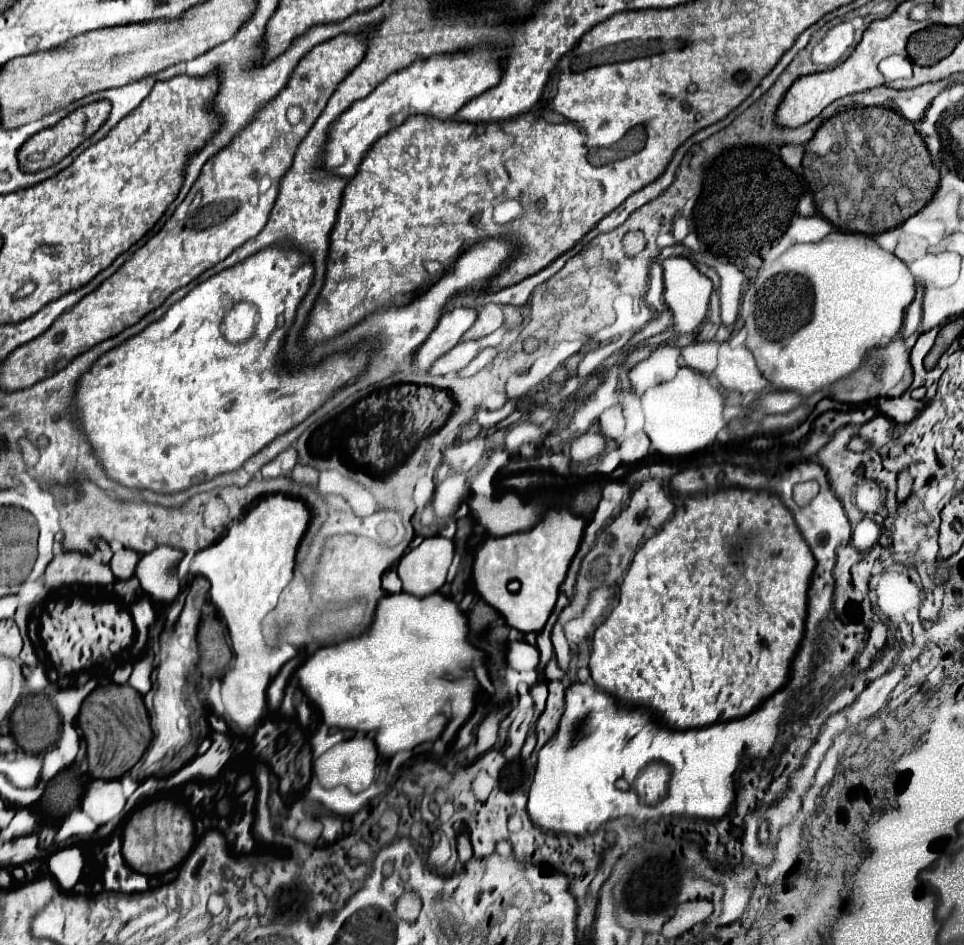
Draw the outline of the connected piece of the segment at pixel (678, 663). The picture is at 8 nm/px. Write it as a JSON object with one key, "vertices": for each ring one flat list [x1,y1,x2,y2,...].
{"vertices":[[723,488,717,492,703,492,703,496,689,496,683,506,679,506,669,522,651,536,641,550,635,554,629,572,619,586,619,604,607,616,607,620,593,634,593,650,589,658,591,678,597,688,617,696,619,702,639,704,657,714,657,718,675,730,701,728,717,722,727,722,741,718,769,698,777,688,785,686,789,680,791,660,803,638,803,624,807,616,807,590,813,574,813,554,805,544,791,512,773,492,755,492,743,488]]}

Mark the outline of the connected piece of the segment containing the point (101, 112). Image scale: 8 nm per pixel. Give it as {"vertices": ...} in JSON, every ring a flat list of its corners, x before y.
{"vertices":[[97,100,97,102,91,102,87,106,81,106,81,108,73,110,71,114,61,118,57,124,33,134,23,144,23,148,19,150,21,168,25,172,37,172,37,170,43,170,43,168,49,168,49,166,61,162,71,150,75,150,83,140,87,140,89,136,93,136,95,130,101,128,101,124,109,118,109,112,111,112,111,102,109,100]]}

